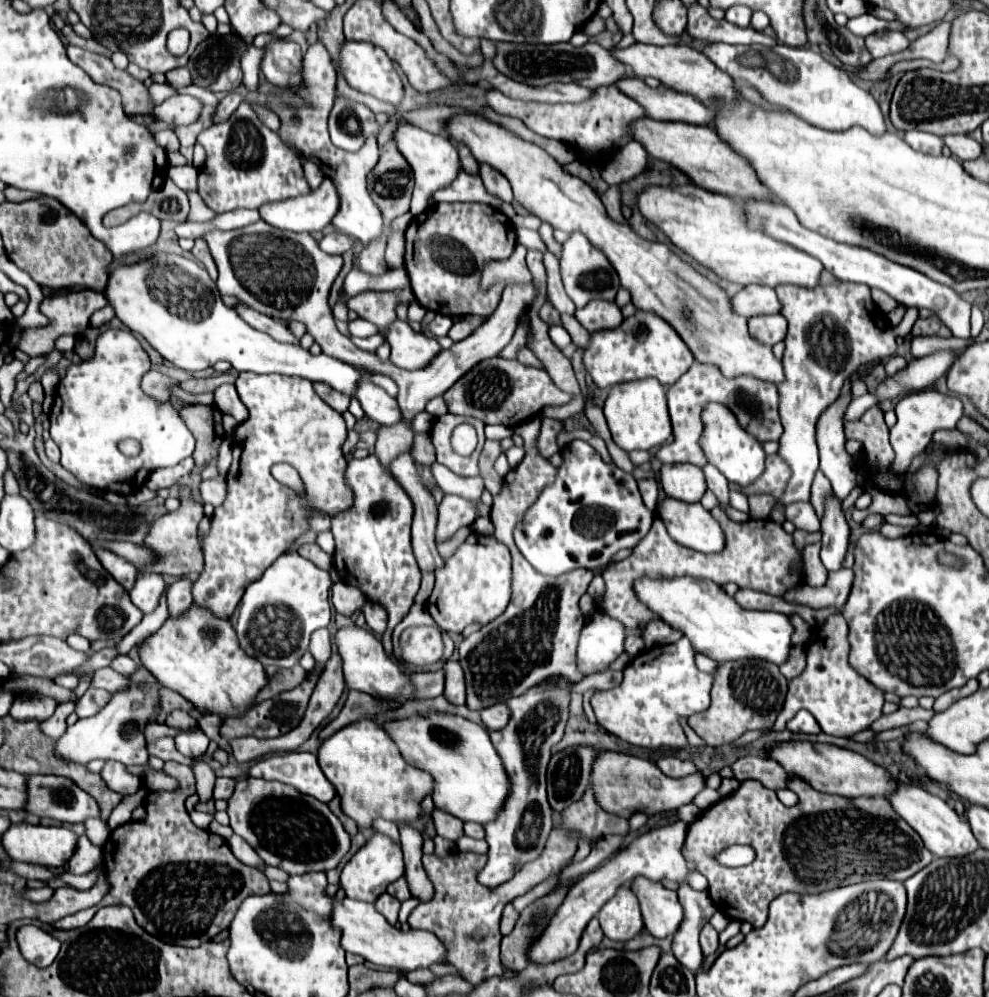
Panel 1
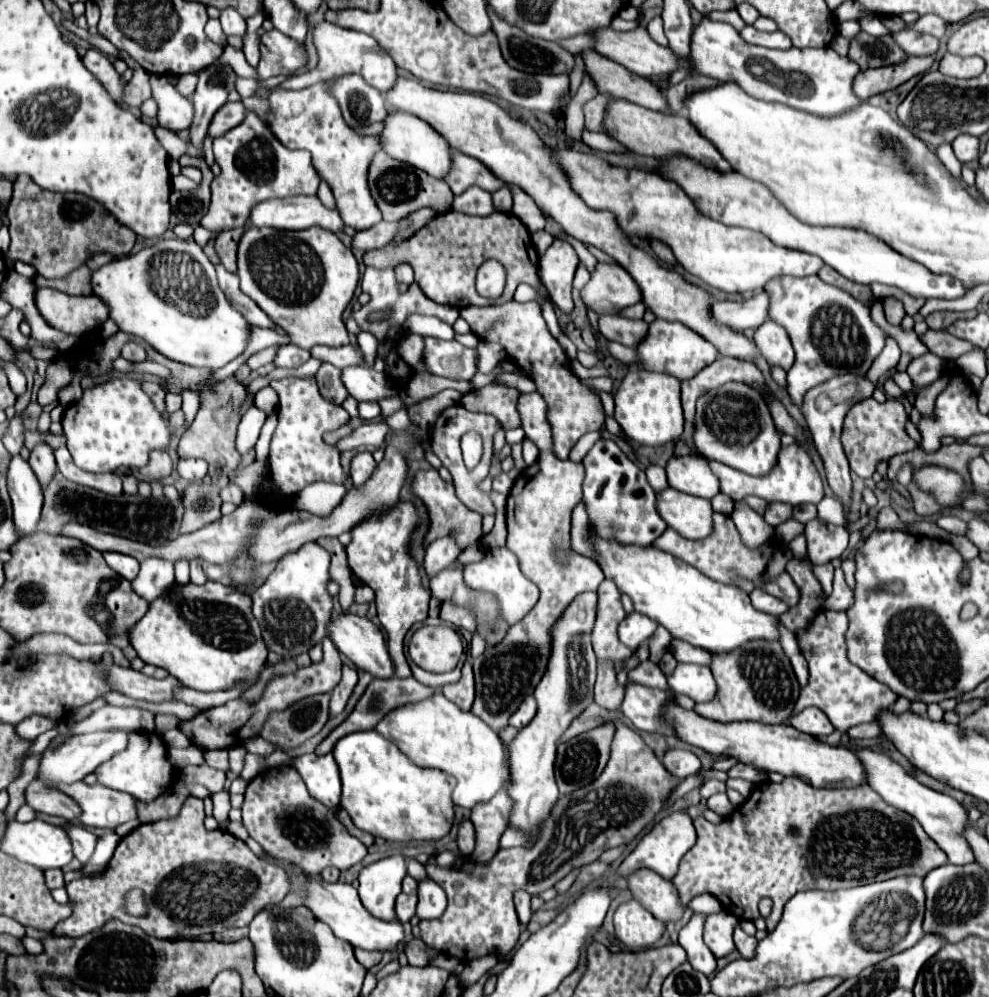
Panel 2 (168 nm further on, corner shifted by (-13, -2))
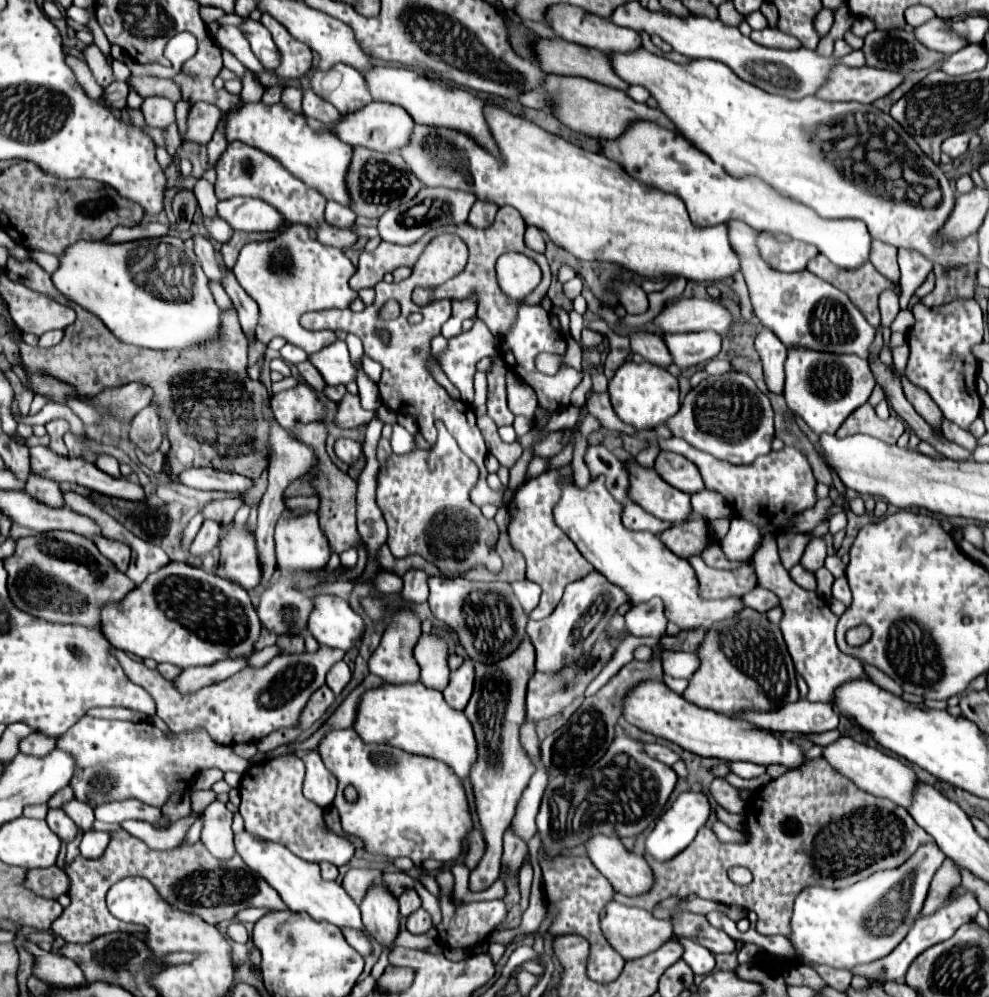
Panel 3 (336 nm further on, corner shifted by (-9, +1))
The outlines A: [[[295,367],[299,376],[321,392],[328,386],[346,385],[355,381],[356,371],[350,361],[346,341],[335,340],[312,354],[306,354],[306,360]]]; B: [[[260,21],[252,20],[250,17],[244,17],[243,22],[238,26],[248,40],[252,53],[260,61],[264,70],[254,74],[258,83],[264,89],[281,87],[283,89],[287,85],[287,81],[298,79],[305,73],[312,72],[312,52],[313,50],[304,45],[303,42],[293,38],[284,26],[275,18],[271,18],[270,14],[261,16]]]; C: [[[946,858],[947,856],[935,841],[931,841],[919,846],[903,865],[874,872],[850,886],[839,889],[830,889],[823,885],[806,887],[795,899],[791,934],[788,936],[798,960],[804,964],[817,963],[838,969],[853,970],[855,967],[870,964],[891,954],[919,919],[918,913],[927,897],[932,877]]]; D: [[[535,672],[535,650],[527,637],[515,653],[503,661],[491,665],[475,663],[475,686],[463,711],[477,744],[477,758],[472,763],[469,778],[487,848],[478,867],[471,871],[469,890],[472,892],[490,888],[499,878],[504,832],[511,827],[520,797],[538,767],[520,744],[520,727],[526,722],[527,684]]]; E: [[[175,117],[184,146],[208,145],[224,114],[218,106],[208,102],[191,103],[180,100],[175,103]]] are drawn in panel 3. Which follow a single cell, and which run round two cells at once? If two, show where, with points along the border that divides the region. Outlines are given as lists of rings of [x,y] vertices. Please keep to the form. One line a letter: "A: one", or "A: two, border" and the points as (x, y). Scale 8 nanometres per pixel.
A: two, border (306, 360), (319, 371), (319, 374), (326, 383)
B: two, border (260, 21), (271, 36), (276, 51), (279, 54), (279, 63), (272, 69), (264, 69)
C: one
D: one
E: two, border (193, 103), (189, 107), (182, 135)

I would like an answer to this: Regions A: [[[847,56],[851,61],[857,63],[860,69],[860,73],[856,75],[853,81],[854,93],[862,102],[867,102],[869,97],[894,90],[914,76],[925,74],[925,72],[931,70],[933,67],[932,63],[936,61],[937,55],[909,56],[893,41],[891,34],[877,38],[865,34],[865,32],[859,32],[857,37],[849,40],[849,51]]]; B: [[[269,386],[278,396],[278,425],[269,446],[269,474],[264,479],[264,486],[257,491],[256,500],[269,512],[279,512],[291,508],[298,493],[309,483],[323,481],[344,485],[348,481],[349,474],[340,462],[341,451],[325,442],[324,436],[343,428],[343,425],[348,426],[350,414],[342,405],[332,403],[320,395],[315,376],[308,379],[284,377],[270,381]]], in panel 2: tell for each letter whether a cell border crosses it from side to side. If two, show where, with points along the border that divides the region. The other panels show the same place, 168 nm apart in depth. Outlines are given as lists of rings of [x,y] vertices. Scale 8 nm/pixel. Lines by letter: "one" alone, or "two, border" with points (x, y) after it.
A: two, border (908, 55), (904, 60), (894, 64), (860, 70)
B: one

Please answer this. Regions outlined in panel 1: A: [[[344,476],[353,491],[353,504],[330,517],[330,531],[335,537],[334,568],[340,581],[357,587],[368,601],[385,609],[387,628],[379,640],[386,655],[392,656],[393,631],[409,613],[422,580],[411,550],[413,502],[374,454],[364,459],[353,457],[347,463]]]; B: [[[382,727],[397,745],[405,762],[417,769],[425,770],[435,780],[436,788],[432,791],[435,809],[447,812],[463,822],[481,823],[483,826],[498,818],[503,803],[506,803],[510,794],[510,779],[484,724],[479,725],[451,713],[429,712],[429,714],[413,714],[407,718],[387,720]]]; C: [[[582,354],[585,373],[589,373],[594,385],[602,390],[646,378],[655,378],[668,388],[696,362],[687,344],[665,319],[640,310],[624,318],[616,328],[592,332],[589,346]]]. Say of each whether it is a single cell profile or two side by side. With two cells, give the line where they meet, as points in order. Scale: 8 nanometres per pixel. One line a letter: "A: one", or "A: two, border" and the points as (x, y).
A: one
B: one
C: one

